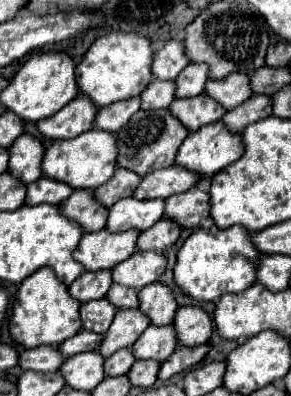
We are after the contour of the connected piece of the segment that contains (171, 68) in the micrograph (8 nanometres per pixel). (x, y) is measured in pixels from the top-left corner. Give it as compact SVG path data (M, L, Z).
M169 40L159 52L155 52L153 60L153 74L161 80L175 80L177 74L189 64L191 60L185 54L185 46L181 40Z

